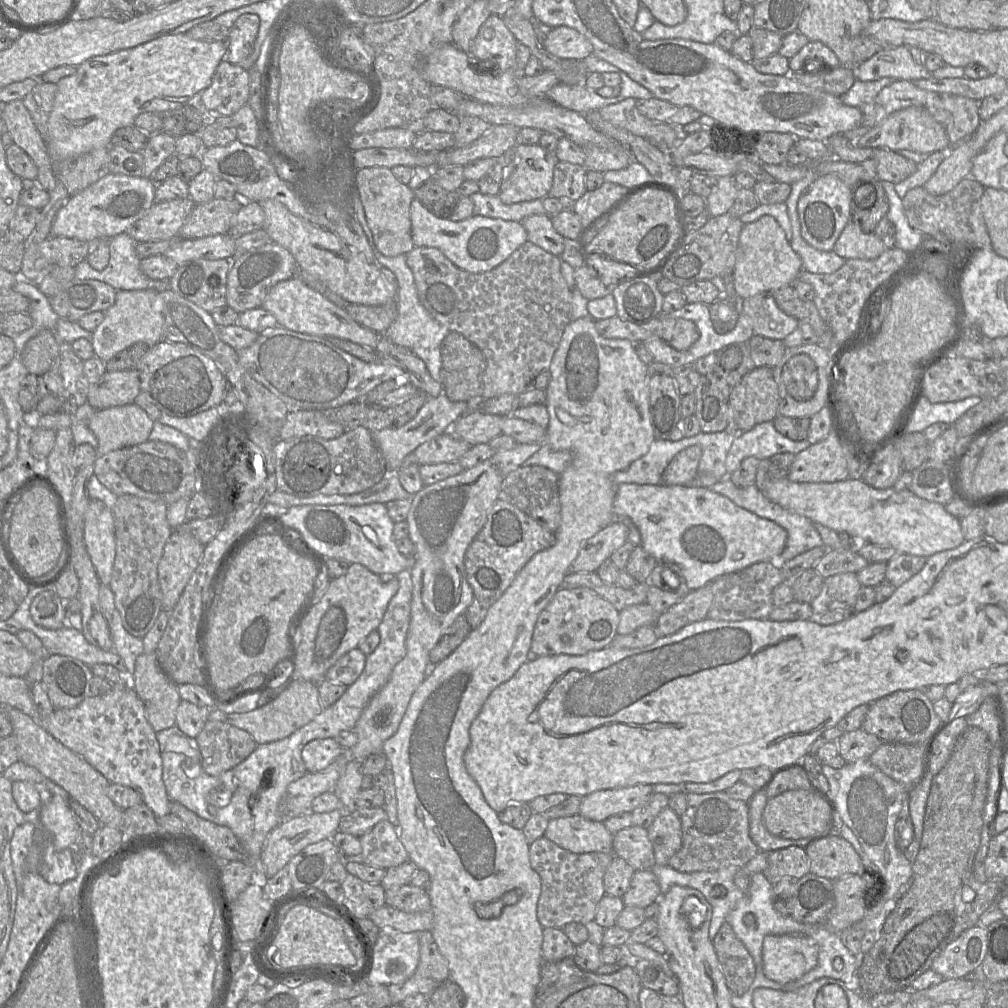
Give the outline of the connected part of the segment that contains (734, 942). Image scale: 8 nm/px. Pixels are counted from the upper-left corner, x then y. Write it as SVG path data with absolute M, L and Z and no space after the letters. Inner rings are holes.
M726 922L712 940L712 944L731 995L743 995L755 975L751 955Z

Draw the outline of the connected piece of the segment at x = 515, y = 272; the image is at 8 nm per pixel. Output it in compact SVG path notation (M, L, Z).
M526 241L517 248L507 259L495 268L481 273L471 273L461 270L455 266L439 249L434 247L414 247L406 254L406 262L411 269L417 293L421 304L430 313L430 315L441 325L452 332L463 335L467 340L473 343L484 355L486 360L486 370L484 374L484 389L482 399L489 399L502 394L519 395L531 390L545 390L550 380L550 364L566 326L571 321L571 303L572 293L561 273L561 259L537 245Z

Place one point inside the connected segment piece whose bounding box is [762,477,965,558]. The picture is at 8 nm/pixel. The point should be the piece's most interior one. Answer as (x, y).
(912, 525)

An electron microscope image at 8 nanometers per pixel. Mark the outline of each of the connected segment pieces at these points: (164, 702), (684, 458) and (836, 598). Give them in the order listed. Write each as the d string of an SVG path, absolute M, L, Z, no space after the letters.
M142 653L135 662L135 692L142 700L145 715L157 733L176 725L181 697L175 684L159 666L156 654Z
M698 445L689 446L671 460L662 474L665 485L689 485L698 474L698 465L702 449Z
M854 572L840 573L824 579L820 594L810 603L814 616L833 610L854 607L862 585Z

